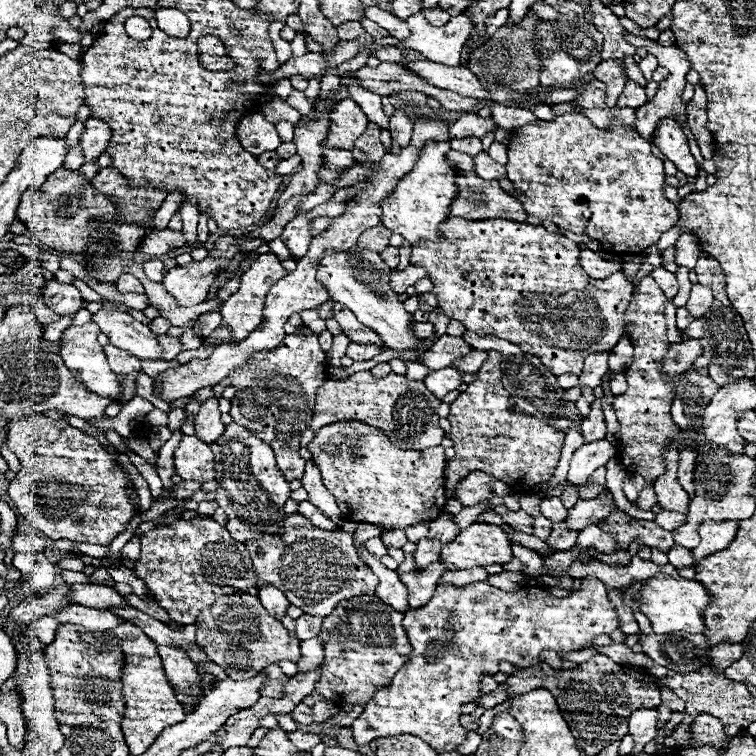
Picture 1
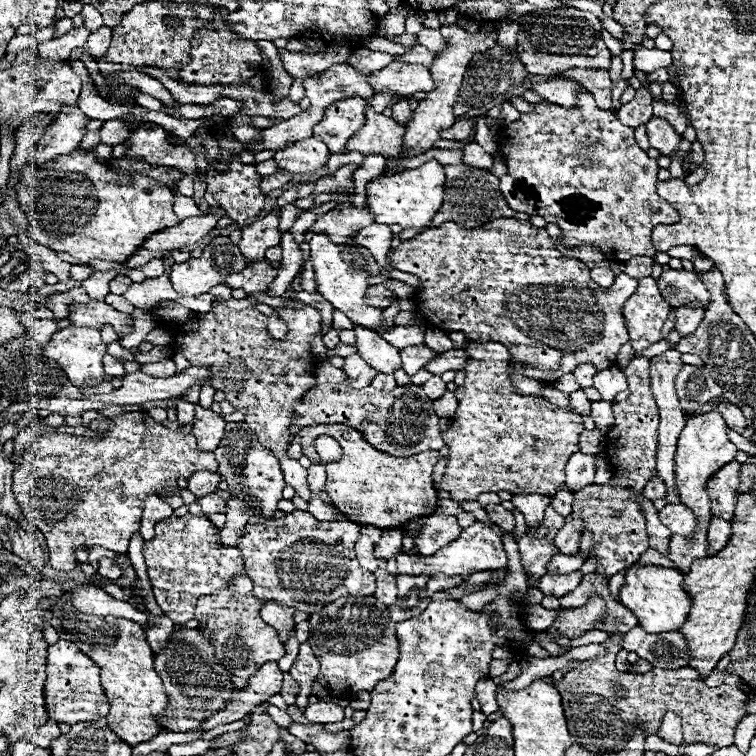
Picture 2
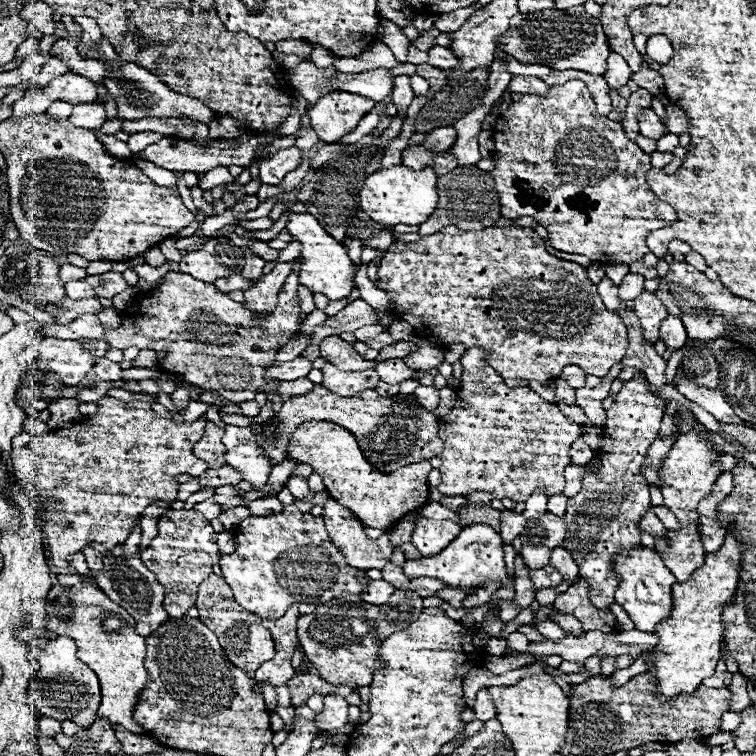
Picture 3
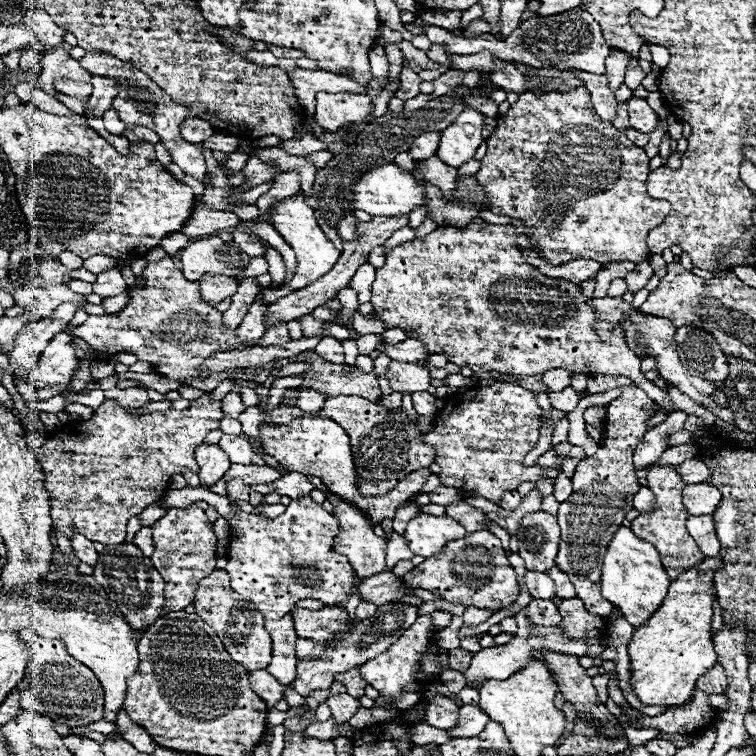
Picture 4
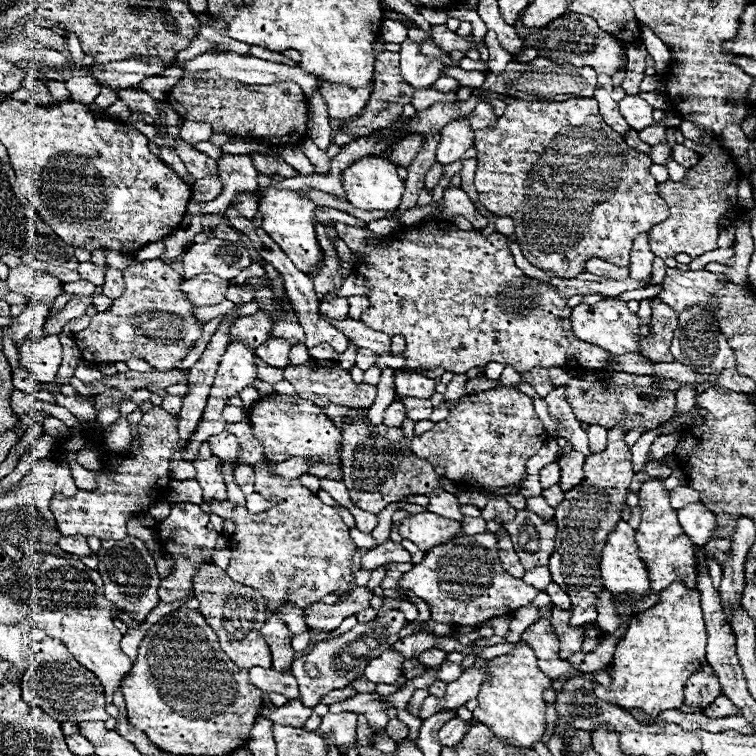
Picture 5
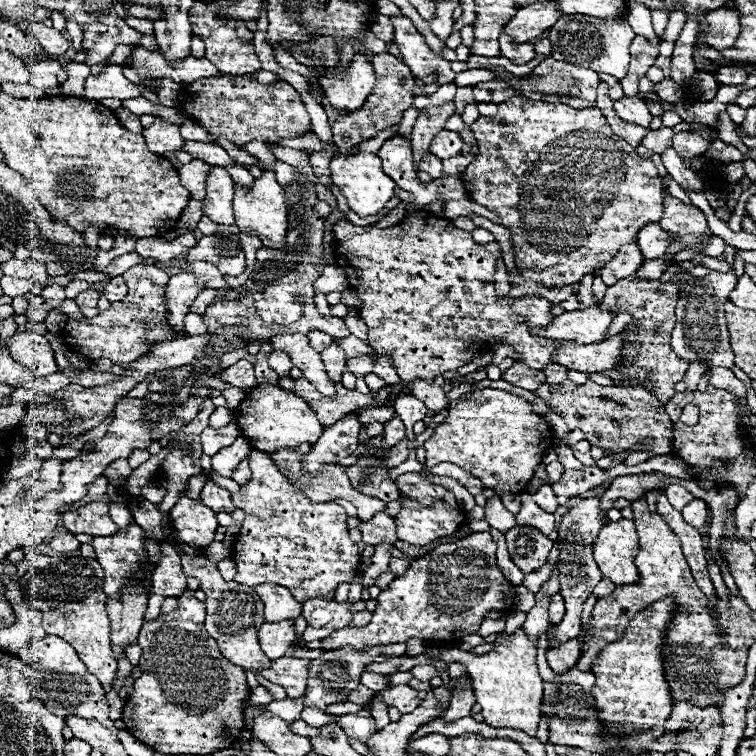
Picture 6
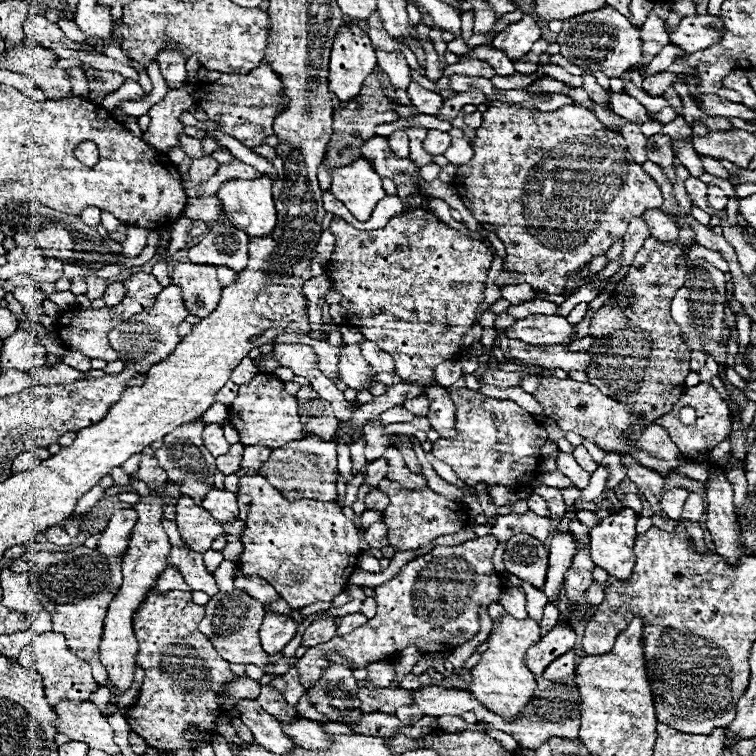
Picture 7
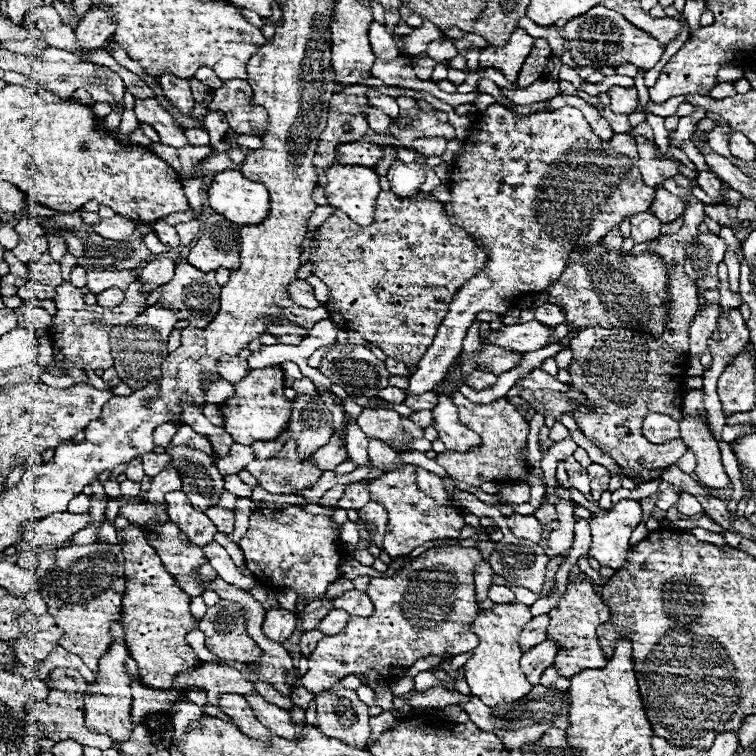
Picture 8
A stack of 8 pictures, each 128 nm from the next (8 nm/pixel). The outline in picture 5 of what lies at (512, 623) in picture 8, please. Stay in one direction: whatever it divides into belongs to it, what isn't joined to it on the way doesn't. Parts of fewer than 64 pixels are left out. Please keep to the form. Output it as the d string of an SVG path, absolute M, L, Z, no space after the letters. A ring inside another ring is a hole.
M524 640L512 652L488 660L486 670L490 678L480 686L478 708L474 710L476 722L488 726L498 738L508 738L512 744L530 750L534 742L542 740L546 730L544 690L552 680L538 668L534 650Z

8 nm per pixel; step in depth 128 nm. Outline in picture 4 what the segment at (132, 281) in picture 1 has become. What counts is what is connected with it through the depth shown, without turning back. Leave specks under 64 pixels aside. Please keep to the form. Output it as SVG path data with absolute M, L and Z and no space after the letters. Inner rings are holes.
M110 268L106 272L100 272L92 286L94 286L94 294L98 294L102 298L122 294L128 288L128 284L124 282L124 278L122 278L118 268Z

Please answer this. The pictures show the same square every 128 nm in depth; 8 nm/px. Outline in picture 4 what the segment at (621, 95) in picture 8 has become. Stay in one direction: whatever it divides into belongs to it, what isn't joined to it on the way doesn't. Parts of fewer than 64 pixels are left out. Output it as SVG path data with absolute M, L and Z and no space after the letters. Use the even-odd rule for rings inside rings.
M632 96L628 102L628 118L630 118L630 126L638 132L650 134L652 130L656 130L658 126L658 116L652 112L652 108L648 106L648 102L644 98L636 98Z

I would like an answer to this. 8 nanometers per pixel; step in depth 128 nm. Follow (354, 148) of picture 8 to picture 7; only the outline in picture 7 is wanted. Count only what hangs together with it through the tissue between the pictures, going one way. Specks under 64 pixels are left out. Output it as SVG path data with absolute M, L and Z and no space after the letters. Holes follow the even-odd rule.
M382 136L370 138L368 142L364 142L364 146L360 146L360 156L366 158L370 162L370 166L384 178L394 178L396 174L404 172L404 174L412 176L416 184L420 182L418 174L416 174L416 166L408 158L398 158L388 148L388 138L382 138Z

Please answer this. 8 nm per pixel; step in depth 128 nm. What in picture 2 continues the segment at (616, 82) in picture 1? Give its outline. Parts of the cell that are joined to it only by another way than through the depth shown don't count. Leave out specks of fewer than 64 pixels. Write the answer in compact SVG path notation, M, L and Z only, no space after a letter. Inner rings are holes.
M568 70L564 74L556 74L556 78L580 82L594 96L600 110L610 110L612 106L612 82L606 70Z

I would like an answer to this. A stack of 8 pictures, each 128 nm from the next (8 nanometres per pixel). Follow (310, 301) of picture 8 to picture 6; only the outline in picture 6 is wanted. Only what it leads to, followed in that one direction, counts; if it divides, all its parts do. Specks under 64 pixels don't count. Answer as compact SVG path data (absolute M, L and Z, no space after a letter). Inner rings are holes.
M328 264L324 268L324 272L316 278L314 282L314 292L316 294L330 294L330 292L344 292L348 288L348 282L346 282L346 274L342 268L334 266L334 264ZM312 330L310 334L308 334L308 338L310 338L310 344L312 344L312 348L316 350L316 352L322 352L324 348L328 348L330 344L332 344L332 336L330 334L324 334L324 332L320 332L320 330Z

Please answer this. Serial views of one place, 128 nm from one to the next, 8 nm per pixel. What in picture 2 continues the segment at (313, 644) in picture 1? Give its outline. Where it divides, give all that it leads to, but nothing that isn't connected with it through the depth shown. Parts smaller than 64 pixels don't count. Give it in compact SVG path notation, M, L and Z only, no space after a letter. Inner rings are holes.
M304 642L300 644L300 654L294 662L294 666L290 668L290 676L294 680L298 680L300 684L300 694L296 698L296 706L304 712L304 706L308 706L308 696L312 696L312 682L318 676L318 660L314 656L314 652L310 650L310 646Z

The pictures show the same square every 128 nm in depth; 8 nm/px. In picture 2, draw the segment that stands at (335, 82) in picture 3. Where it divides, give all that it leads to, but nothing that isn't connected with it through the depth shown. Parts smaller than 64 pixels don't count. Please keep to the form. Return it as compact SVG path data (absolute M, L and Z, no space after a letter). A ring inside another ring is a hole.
M392 62L382 70L374 72L372 78L374 94L394 94L394 96L412 96L414 92L430 92L434 90L432 76L426 66L422 64L406 64L406 62Z

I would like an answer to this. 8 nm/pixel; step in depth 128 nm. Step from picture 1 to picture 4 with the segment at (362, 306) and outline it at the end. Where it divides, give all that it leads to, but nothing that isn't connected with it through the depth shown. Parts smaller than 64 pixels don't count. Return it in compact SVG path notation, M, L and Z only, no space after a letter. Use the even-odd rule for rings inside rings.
M296 192L294 196L290 198L284 198L284 200L276 200L270 210L270 220L272 220L272 226L276 228L276 232L284 238L284 242L296 252L296 274L294 278L282 286L282 288L277 289L267 289L262 290L258 297L261 298L266 304L272 304L277 302L278 299L287 296L289 293L294 292L294 290L300 290L308 284L312 284L314 280L318 280L320 276L324 276L334 264L336 260L340 258L340 252L334 248L334 244L324 236L324 232L320 230L320 226L316 224L316 218L314 218L314 208L306 204L304 200L304 194L302 192Z

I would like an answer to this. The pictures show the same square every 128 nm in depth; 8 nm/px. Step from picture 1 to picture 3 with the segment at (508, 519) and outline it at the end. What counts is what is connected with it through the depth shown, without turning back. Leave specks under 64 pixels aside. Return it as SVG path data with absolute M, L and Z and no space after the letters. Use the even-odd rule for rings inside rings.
M470 504L462 510L456 510L458 516L460 516L460 524L462 526L472 526L476 522L484 522L488 526L492 526L496 532L500 532L500 524L498 524L498 516L500 516L500 510L494 510L486 504Z

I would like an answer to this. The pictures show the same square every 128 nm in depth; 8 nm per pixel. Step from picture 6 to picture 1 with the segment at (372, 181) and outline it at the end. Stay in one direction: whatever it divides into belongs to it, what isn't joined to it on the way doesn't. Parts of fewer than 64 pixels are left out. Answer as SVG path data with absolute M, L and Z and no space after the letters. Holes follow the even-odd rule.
M430 142L424 146L416 166L410 174L406 174L398 184L396 190L382 202L382 224L402 234L412 246L420 240L432 240L440 242L438 236L438 224L446 222L446 212L450 208L450 202L456 196L456 184L454 184L454 168L446 162L446 152L450 150L448 142Z

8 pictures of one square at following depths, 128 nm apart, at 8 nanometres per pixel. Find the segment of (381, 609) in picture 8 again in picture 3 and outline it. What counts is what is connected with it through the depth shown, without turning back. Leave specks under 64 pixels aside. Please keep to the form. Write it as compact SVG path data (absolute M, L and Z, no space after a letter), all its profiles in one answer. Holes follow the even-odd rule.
M472 524L466 526L460 536L446 546L440 554L432 558L418 558L418 560L406 560L404 574L408 578L436 578L442 580L444 586L460 588L468 594L474 594L480 586L488 582L496 582L498 586L508 586L508 570L504 564L504 552L502 552L502 538L498 532L494 532L490 526L484 524ZM552 565L544 566L544 568L530 571L530 579L535 584L536 589L556 587L562 582L562 576L558 574L558 570L554 570ZM258 682L258 684L260 684L260 688L262 688L262 696L264 696L264 702L266 702L268 710L274 712L274 710L276 710L276 702L278 702L276 690L274 690L272 684L268 684L268 682Z

